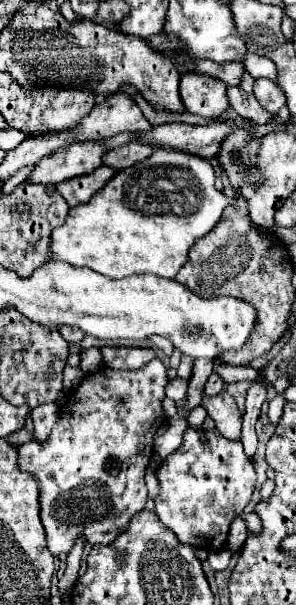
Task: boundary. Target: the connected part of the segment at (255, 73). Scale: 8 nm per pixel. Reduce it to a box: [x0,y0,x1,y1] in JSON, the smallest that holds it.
[243,53,277,81]

